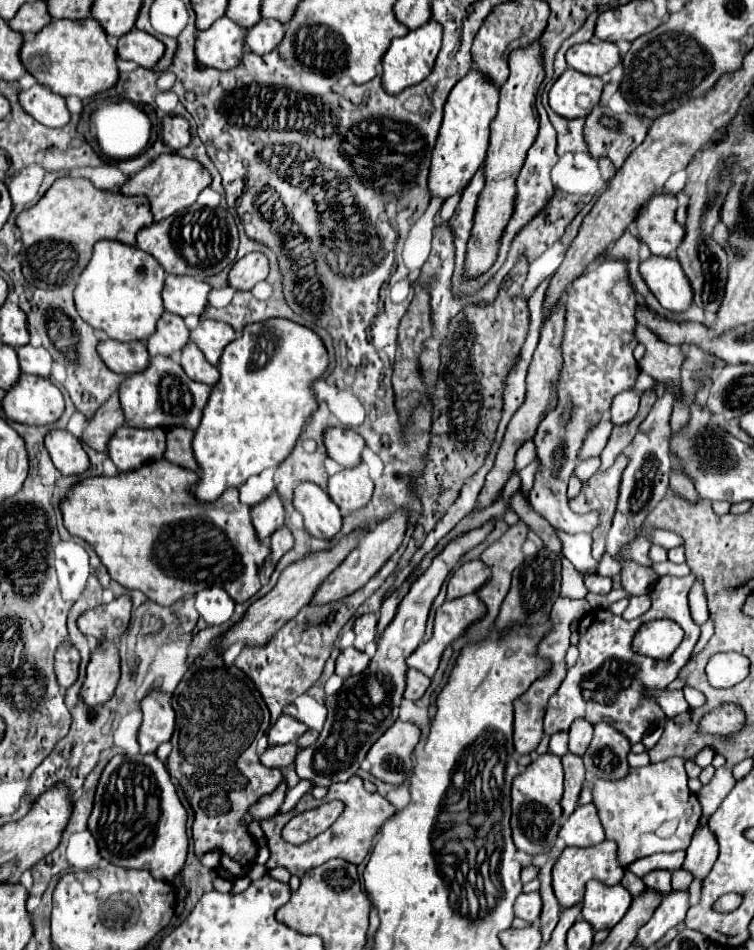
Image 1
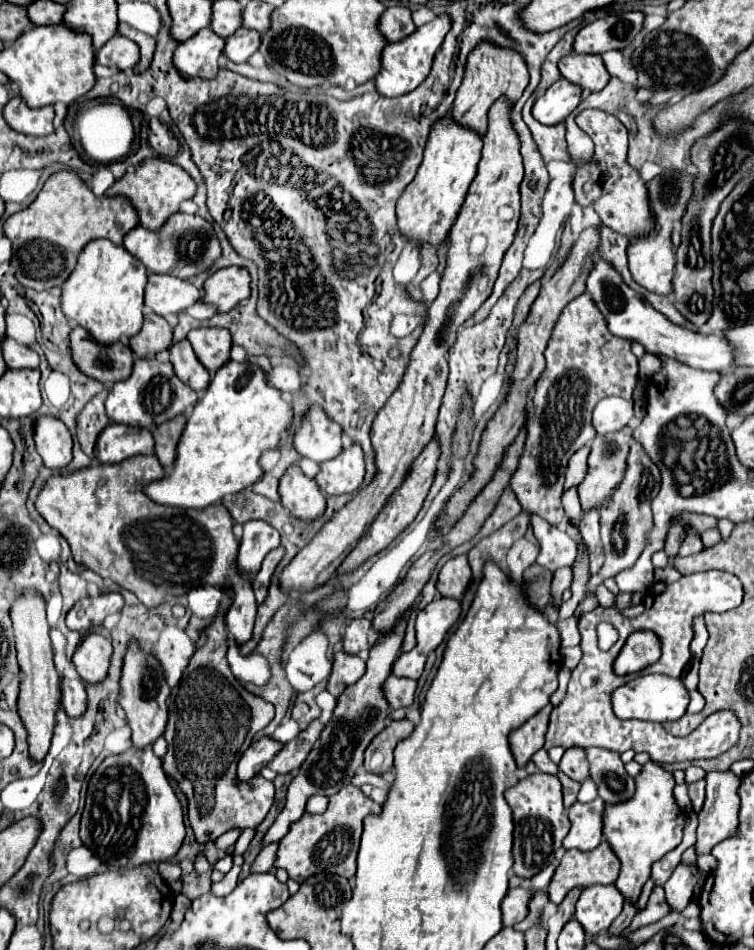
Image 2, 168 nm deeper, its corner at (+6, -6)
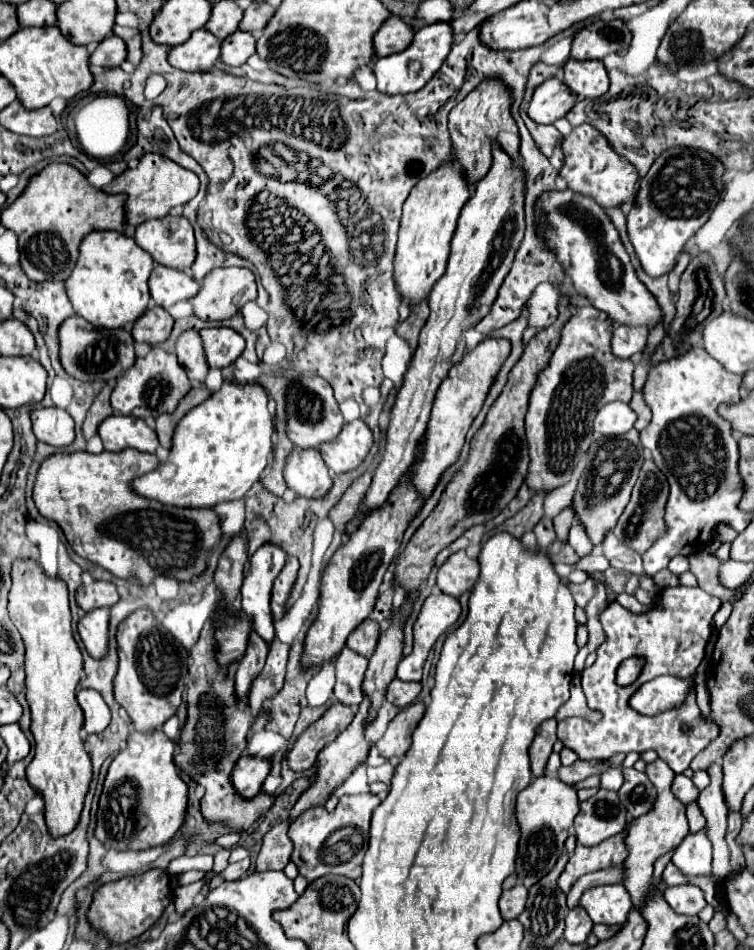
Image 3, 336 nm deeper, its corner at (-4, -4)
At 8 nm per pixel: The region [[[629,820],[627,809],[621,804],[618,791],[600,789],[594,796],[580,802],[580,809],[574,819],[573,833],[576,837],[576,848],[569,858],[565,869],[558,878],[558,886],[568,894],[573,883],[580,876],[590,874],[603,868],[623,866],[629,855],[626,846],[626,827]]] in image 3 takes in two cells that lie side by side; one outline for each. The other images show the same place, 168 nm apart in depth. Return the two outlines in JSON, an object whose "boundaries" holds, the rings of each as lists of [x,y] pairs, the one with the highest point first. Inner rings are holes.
{"boundaries":[[[[598,788],[594,796],[580,802],[572,831],[578,844],[596,846],[626,831],[628,820],[627,809],[621,804],[618,791]]],[[[624,831],[599,842],[596,846],[583,846],[577,843],[577,847],[558,878],[558,886],[563,893],[568,894],[573,883],[580,876],[603,870],[603,868],[623,866],[629,855],[626,837],[627,834]]]]}

